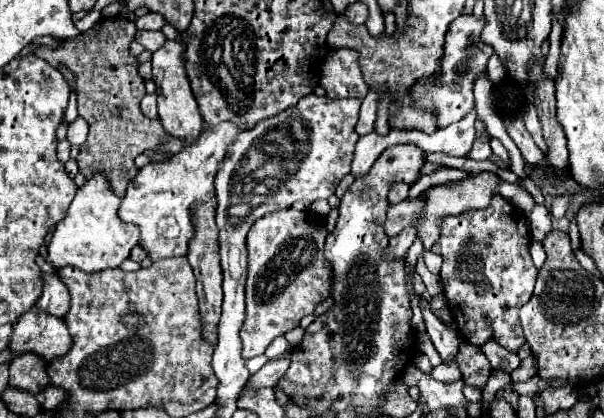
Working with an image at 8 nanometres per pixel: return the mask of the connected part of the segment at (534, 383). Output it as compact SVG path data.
M538 375L526 382L512 383L513 388L521 395L532 396L536 392L542 392L550 386L549 381L542 380Z

